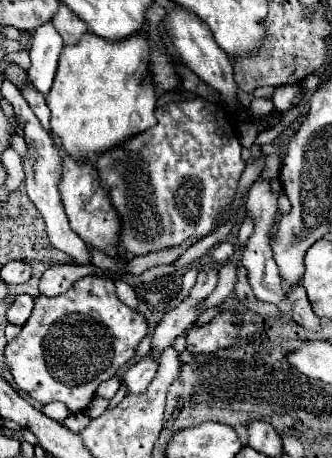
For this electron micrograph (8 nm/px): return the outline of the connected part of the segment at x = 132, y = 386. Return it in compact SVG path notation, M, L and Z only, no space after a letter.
M145 357L139 363L133 363L121 377L121 383L127 389L127 395L141 395L147 391L149 383L153 381L155 373L157 373L157 361L149 361L149 357Z

